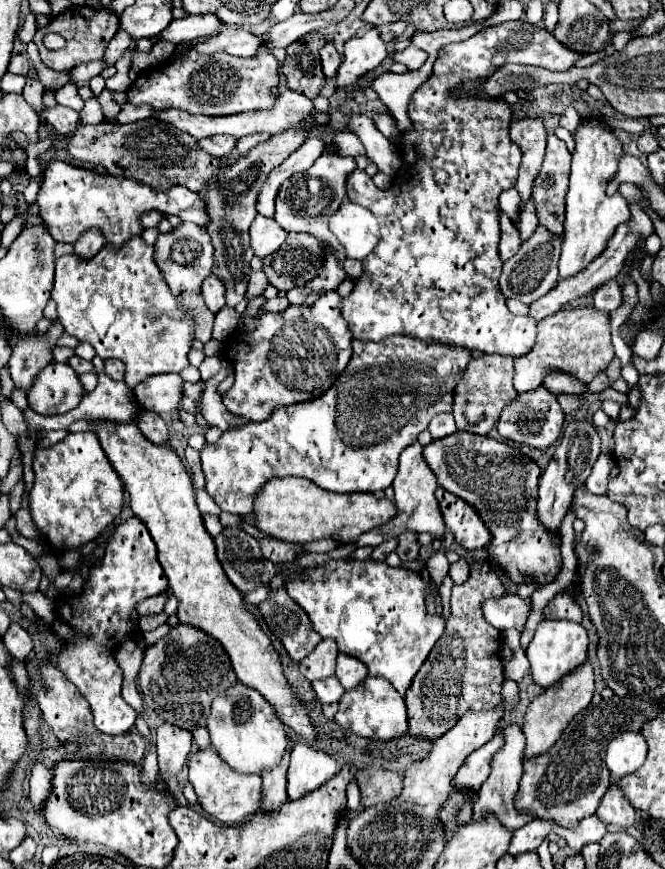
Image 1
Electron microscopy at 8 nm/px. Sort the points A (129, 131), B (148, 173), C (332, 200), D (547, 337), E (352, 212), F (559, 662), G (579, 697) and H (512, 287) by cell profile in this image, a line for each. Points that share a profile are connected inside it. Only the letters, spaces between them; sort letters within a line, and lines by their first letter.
A B
C
D
E
F
G
H

